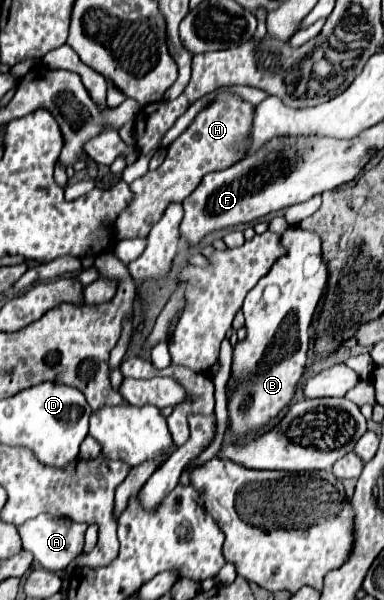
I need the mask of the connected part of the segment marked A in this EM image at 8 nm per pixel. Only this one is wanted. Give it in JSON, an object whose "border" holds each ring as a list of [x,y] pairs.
{"border":[[[39,515],[27,523],[23,523],[19,529],[21,545],[25,551],[33,553],[35,561],[47,569],[47,571],[61,571],[67,569],[67,565],[83,553],[83,537],[87,527],[79,523],[69,523],[69,519],[57,519],[55,515]]]}

